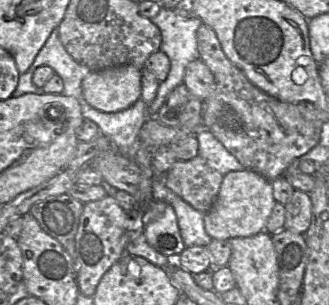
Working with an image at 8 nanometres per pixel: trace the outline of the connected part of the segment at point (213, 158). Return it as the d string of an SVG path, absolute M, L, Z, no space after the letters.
M201 131L196 137L199 143L198 155L223 176L231 171L245 169L210 131Z

